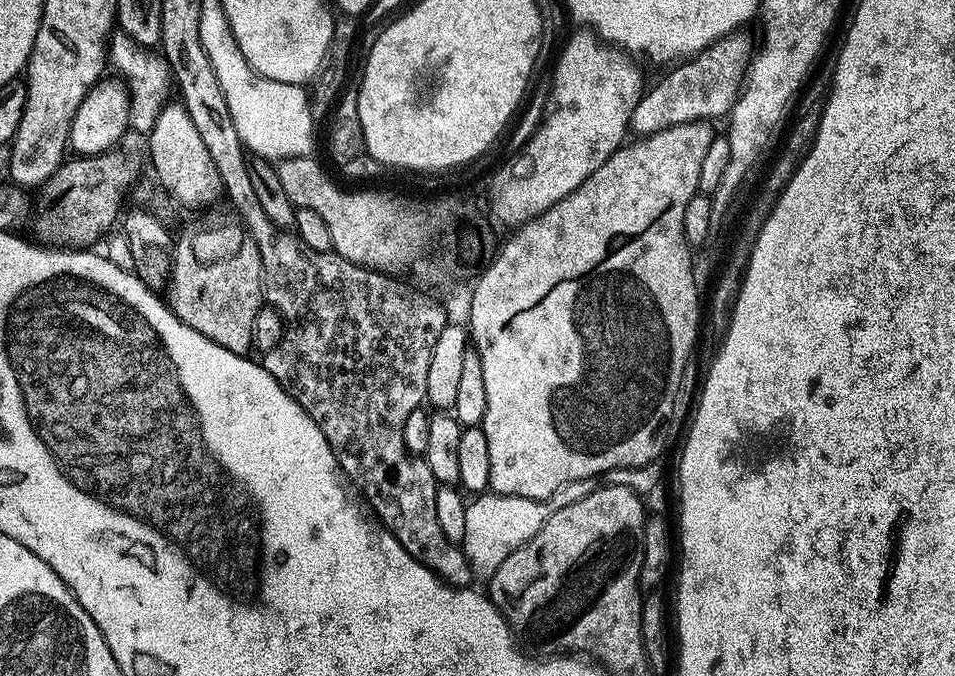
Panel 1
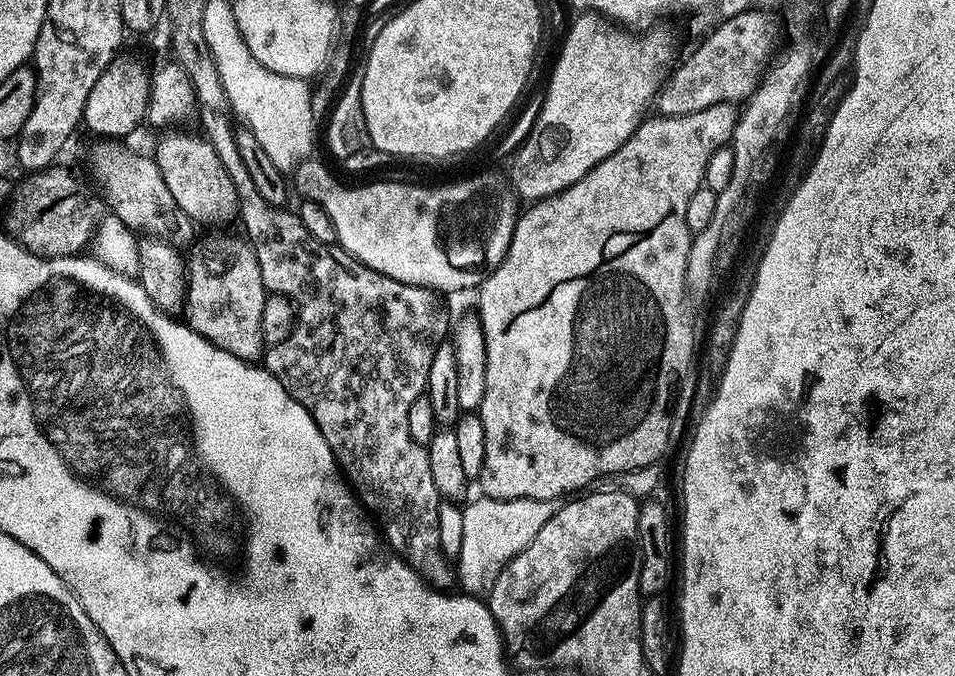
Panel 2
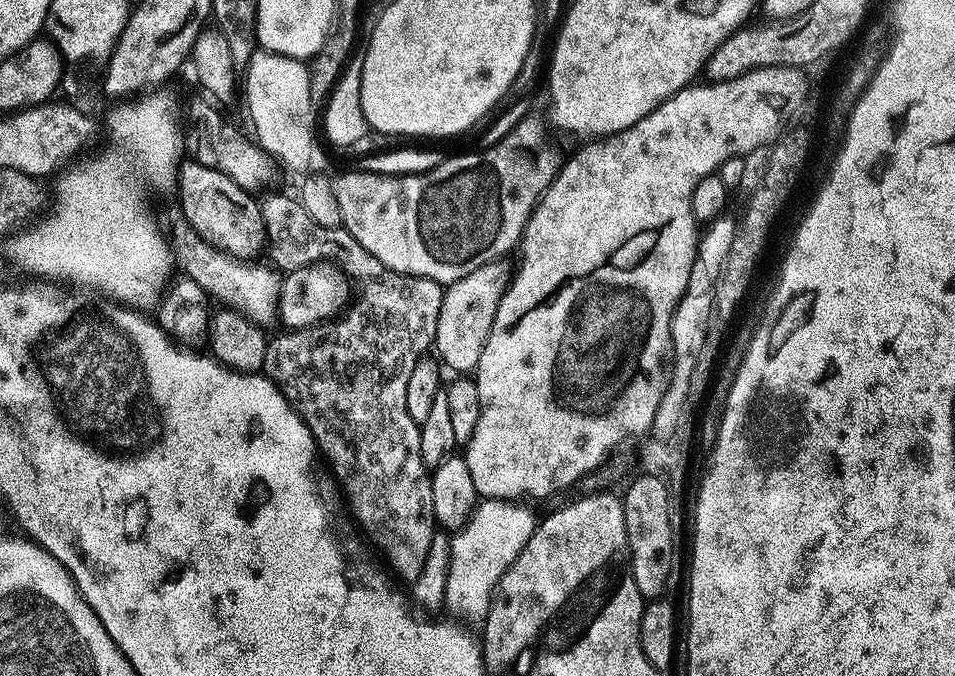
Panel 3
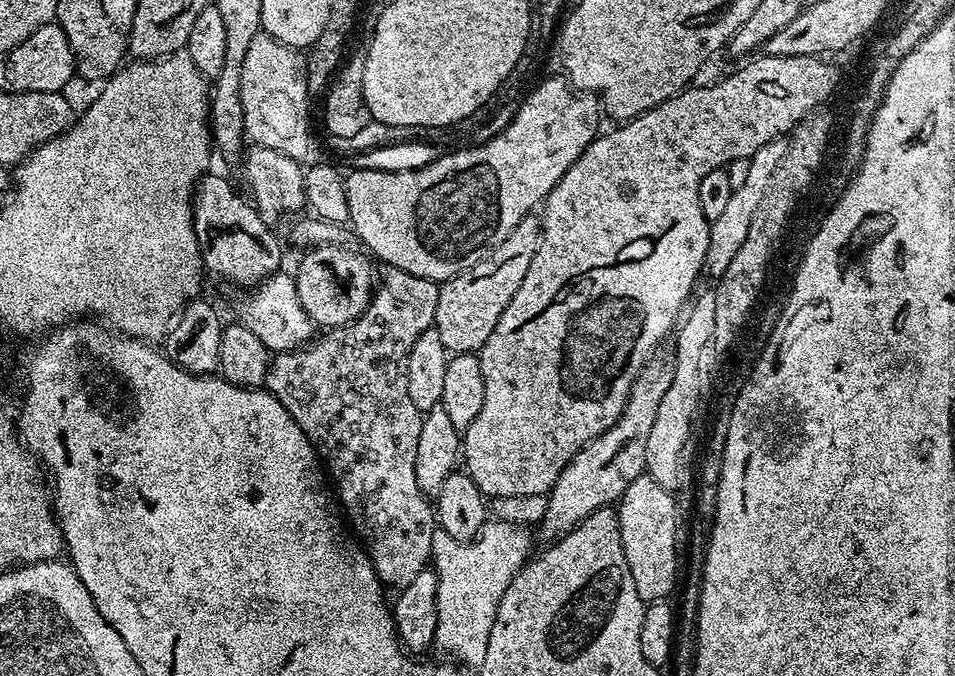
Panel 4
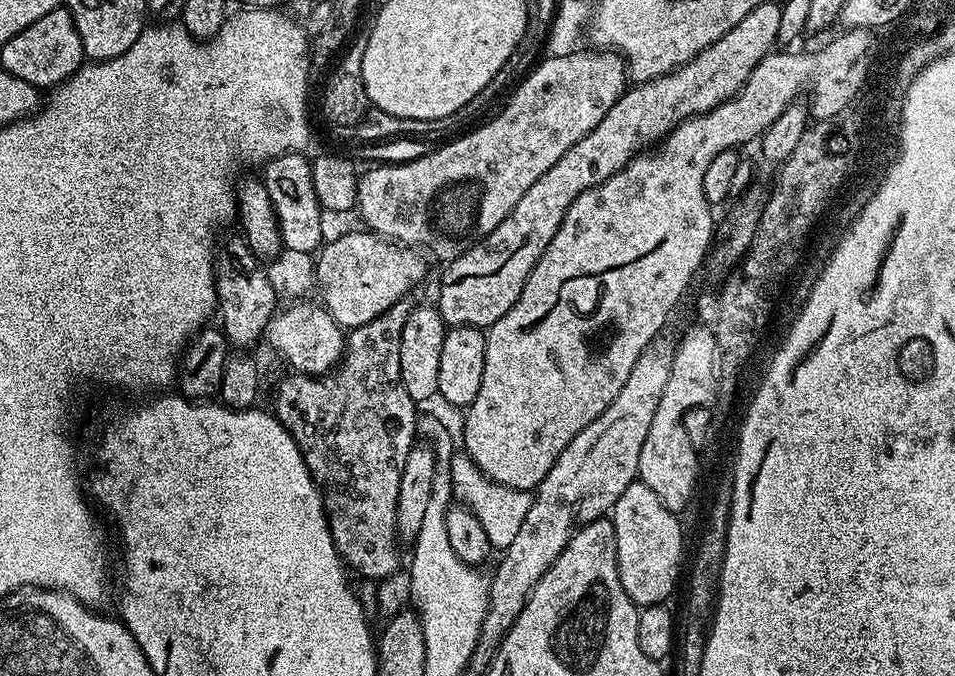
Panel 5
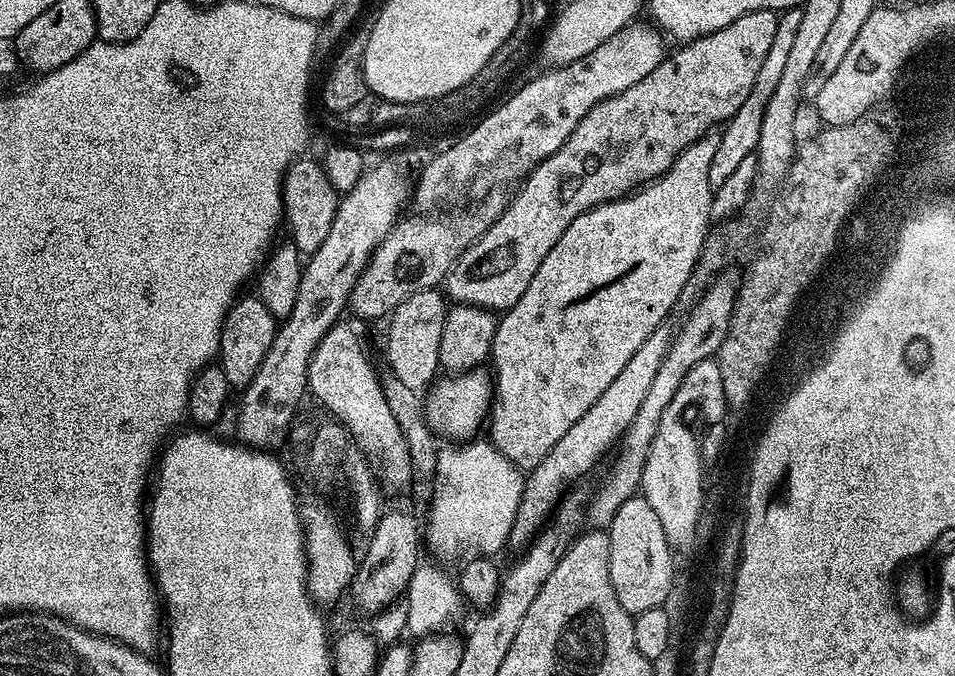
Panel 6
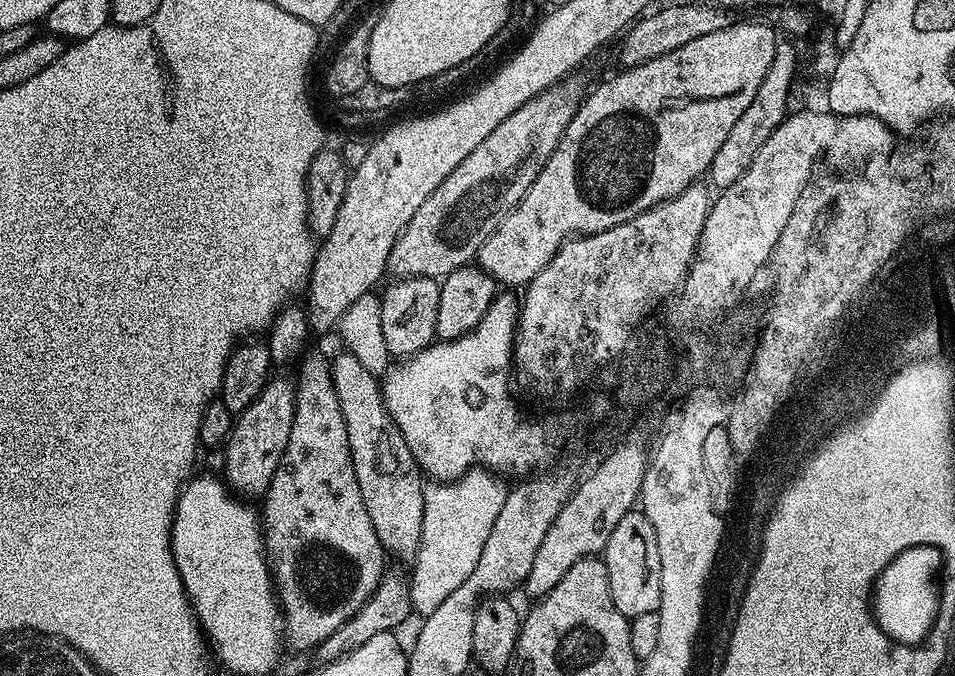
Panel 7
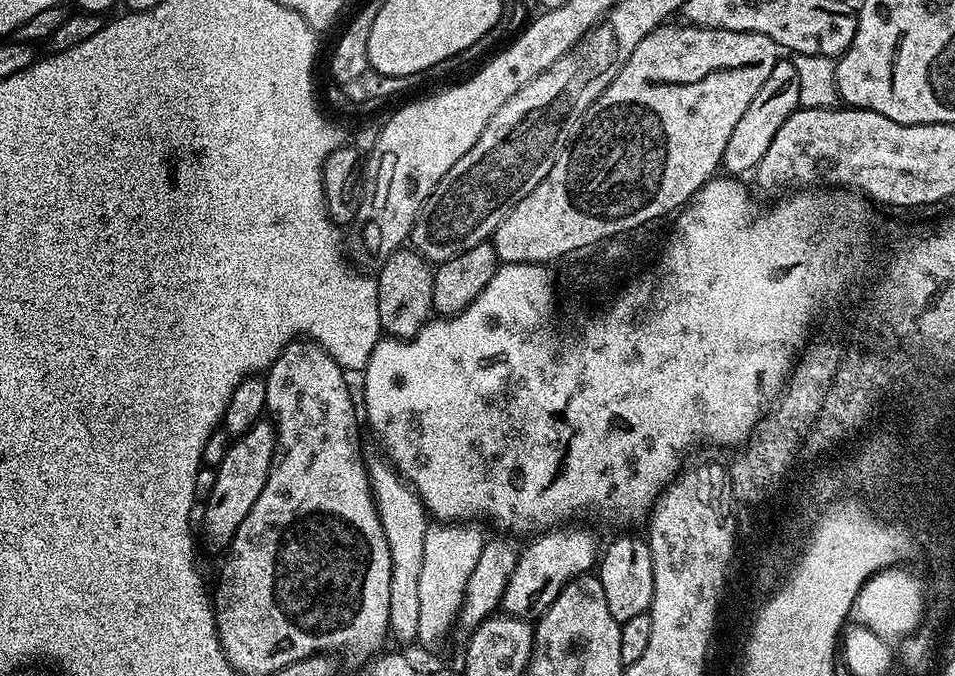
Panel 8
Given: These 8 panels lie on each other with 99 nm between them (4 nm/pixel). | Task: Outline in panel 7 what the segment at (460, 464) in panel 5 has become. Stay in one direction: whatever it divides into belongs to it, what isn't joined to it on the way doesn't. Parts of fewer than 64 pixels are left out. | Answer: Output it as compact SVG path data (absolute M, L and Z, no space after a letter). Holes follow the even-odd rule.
M482 467L471 468L456 480L425 483L420 549L410 564L412 606L417 613L421 612L421 617L438 609L450 592L457 590L473 573L494 520L506 502L509 489L504 484L495 472Z

